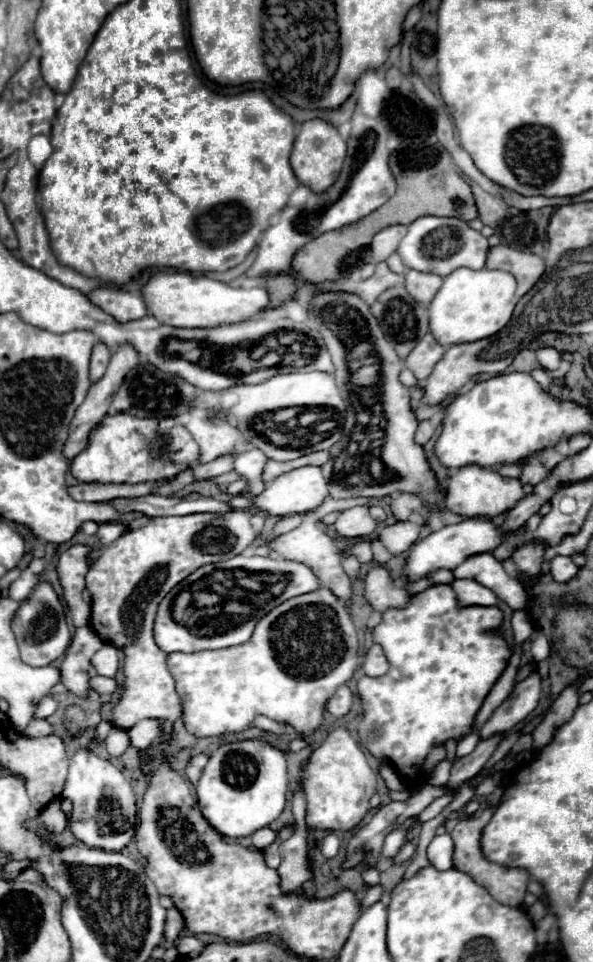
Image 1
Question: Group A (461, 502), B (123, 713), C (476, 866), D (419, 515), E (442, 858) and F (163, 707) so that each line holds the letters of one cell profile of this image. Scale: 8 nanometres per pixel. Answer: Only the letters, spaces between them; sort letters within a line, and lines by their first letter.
A
B F
C
D
E

